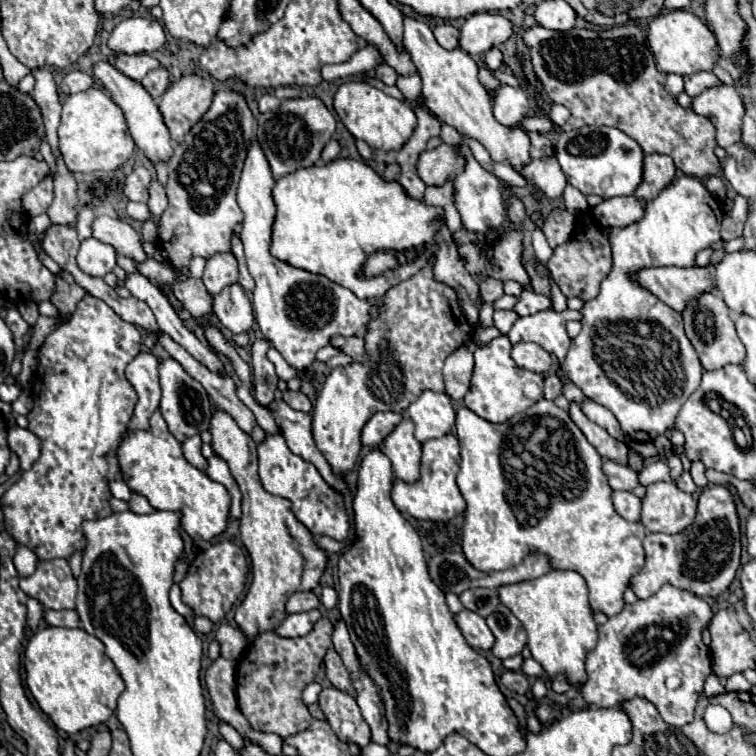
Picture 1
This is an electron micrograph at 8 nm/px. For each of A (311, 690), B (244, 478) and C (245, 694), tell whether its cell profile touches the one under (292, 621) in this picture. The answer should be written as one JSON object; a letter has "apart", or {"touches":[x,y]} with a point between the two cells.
{"A":"apart","B":{"touches":[279,623]},"C":{"touches":[298,636]}}

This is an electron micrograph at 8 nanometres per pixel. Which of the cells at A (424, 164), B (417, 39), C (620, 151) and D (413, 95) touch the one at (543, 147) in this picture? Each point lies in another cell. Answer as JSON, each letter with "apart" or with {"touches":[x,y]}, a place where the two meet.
{"A":"apart","B":{"touches":[529,152]},"C":{"touches":[559,163]},"D":"apart"}

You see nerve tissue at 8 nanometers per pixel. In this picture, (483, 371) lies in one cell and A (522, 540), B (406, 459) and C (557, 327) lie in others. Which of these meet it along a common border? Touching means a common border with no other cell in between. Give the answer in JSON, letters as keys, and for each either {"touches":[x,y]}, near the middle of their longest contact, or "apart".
{"A":{"touches":[503,421]},"B":"apart","C":{"touches":[509,340]}}

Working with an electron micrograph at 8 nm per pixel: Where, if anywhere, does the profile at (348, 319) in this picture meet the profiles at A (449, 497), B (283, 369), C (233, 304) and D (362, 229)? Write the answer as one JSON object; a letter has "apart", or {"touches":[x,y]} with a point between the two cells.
{"A":"apart","B":{"touches":[286,362]},"C":{"touches":[253,311]},"D":{"touches":[305,269]}}

